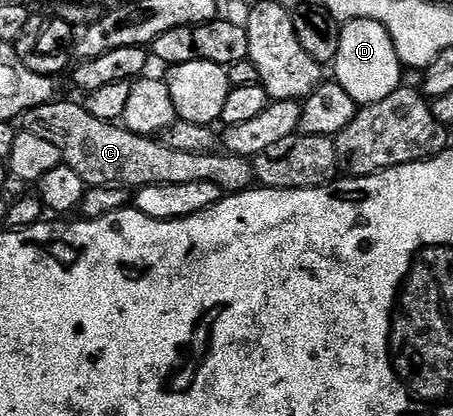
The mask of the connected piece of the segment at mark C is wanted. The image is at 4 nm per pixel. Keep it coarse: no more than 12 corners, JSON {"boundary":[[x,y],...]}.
{"boundary":[[80,103],[30,109],[23,130],[51,141],[85,188],[206,181],[237,195],[252,164],[178,153],[98,121]]}

